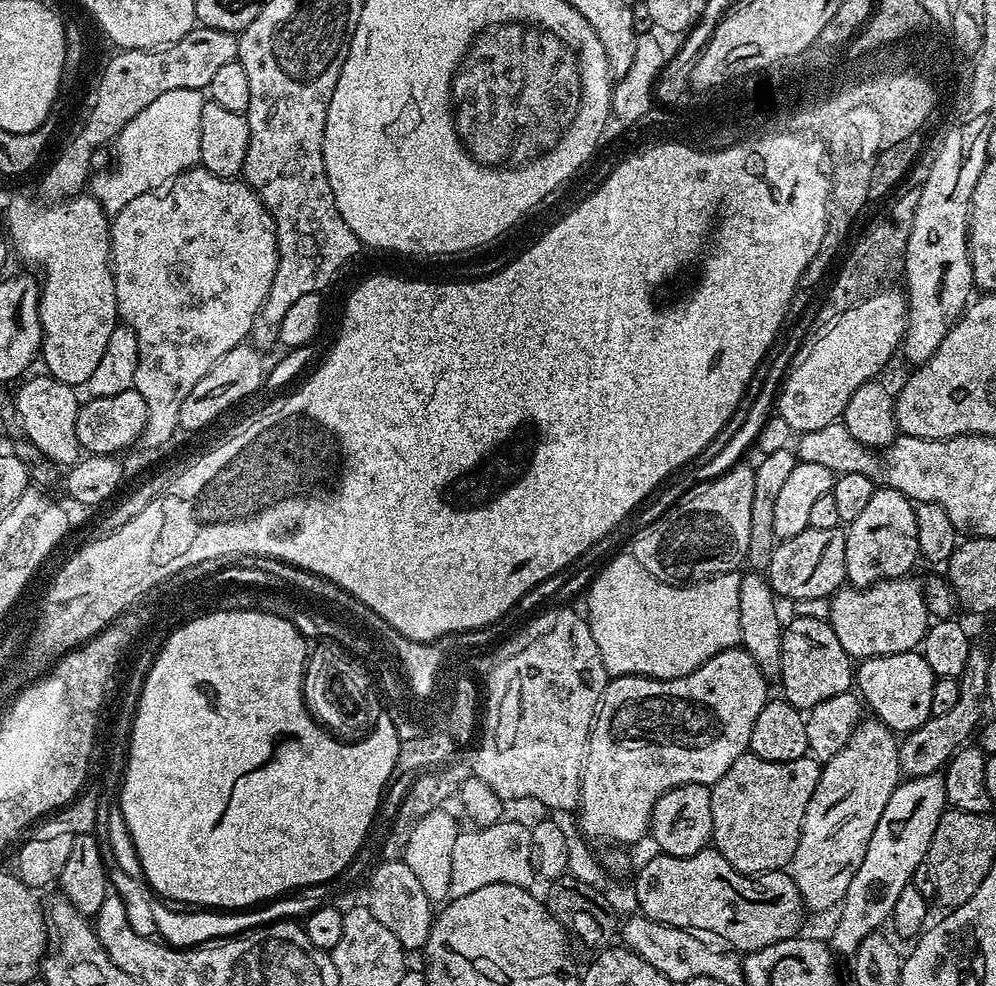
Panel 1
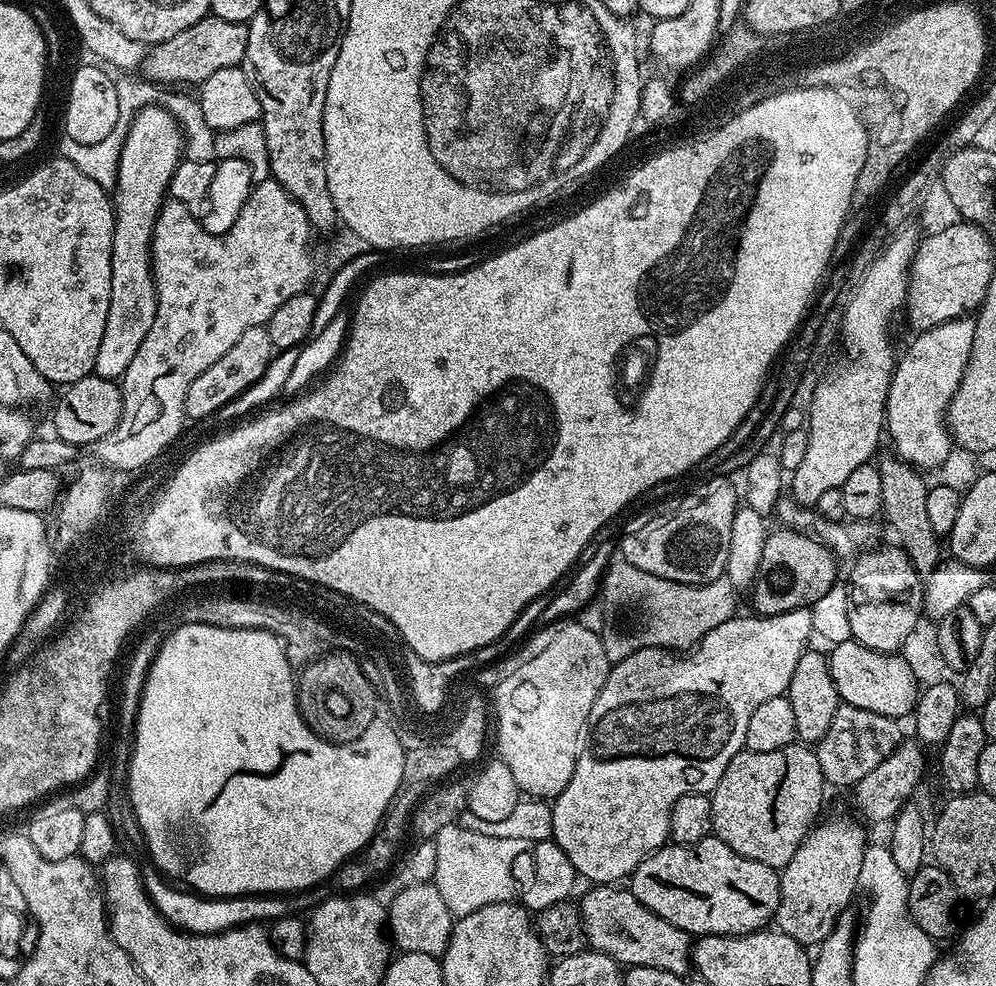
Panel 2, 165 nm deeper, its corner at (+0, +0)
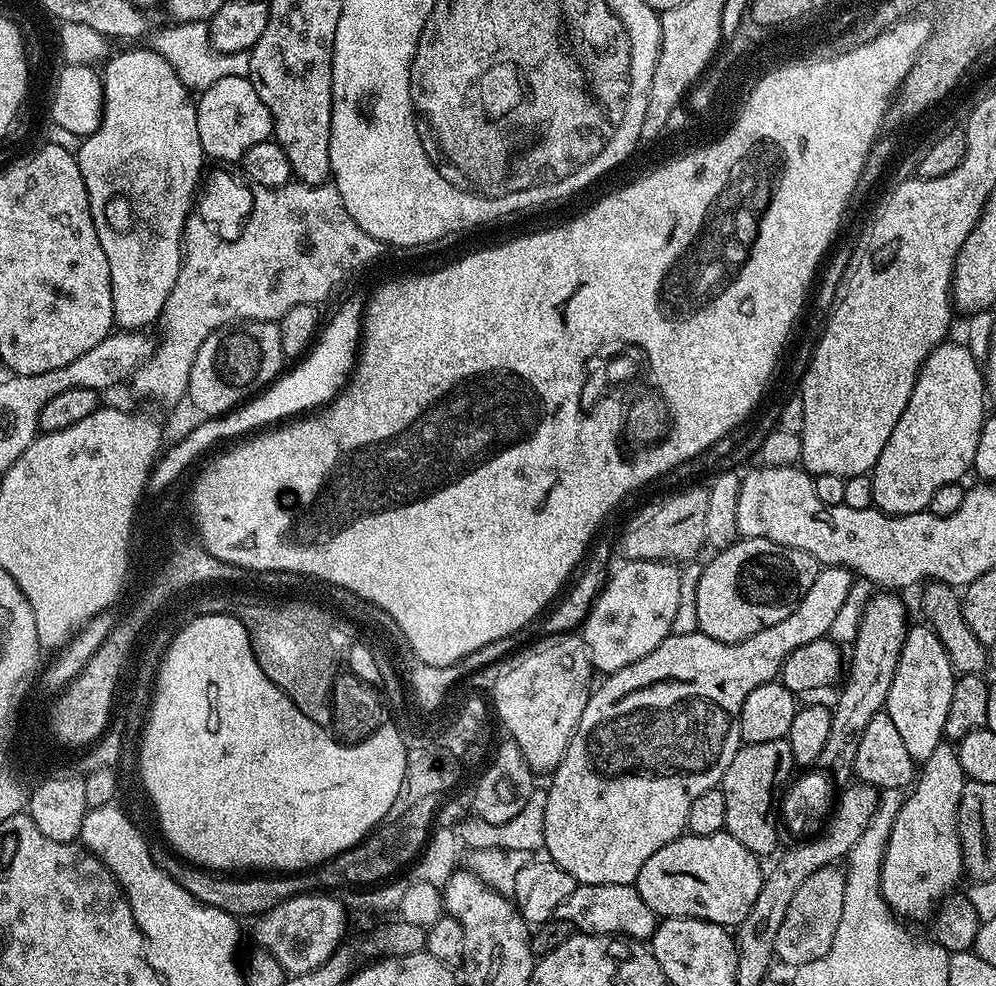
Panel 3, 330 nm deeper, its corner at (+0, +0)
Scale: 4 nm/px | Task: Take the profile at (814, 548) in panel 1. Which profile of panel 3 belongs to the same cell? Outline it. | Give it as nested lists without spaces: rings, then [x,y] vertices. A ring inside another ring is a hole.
[[[740,538],[704,564],[696,583],[696,627],[718,642],[742,642],[774,622],[782,622],[814,586],[821,565],[810,554],[778,546],[766,538]]]

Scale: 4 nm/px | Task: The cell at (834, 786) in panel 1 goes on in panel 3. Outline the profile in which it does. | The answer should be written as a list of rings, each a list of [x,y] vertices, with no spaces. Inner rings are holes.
[[[829,866],[814,870],[802,886],[790,898],[790,906],[786,906],[786,914],[782,917],[782,926],[778,926],[778,935],[774,937],[774,956],[777,961],[789,964],[795,970],[806,962],[814,962],[814,958],[822,958],[830,950],[834,942],[834,934],[838,931],[838,921],[842,919],[842,894],[844,893],[844,874],[839,867]]]

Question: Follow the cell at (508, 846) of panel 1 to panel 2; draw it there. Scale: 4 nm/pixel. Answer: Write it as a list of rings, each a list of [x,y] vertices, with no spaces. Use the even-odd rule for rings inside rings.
[[[455,822],[444,826],[432,839],[436,846],[436,870],[432,882],[446,908],[453,917],[459,918],[482,906],[511,903],[518,894],[514,864],[522,854],[531,853],[533,841],[518,838],[515,834],[484,834],[460,825]]]

